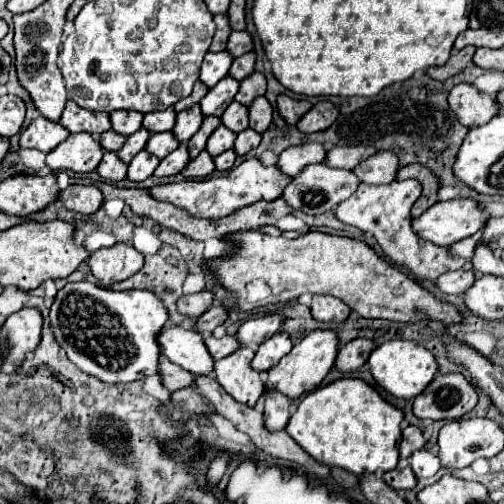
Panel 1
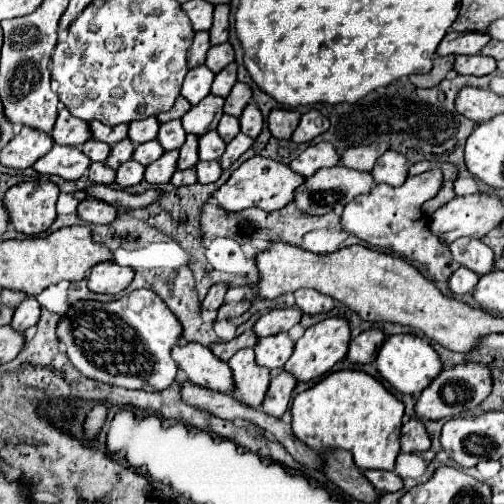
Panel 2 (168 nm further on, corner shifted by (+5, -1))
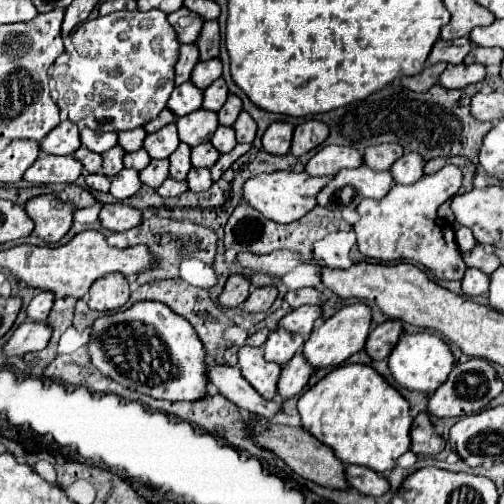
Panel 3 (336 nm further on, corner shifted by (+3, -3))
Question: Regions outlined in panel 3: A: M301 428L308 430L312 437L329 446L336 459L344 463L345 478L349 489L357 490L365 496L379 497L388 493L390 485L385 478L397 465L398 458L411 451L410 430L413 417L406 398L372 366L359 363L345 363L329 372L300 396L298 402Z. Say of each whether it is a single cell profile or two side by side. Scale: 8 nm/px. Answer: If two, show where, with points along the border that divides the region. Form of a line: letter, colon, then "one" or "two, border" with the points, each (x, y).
A: two, border (345, 465), (365, 465), (369, 469), (384, 475)

